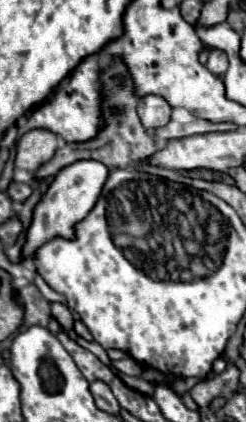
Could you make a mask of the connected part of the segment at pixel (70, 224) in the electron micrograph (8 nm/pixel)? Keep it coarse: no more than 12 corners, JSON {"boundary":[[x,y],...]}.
{"boundary":[[65,166],[35,206],[23,260],[53,238],[73,240],[107,168]]}

